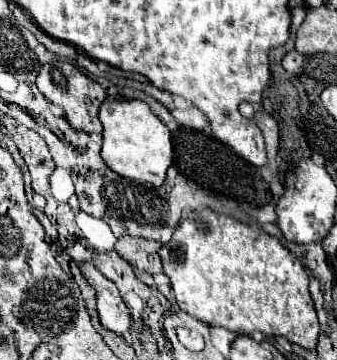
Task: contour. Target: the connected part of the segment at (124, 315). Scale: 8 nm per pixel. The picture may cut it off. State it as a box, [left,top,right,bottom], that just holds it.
[79,263,131,337]

